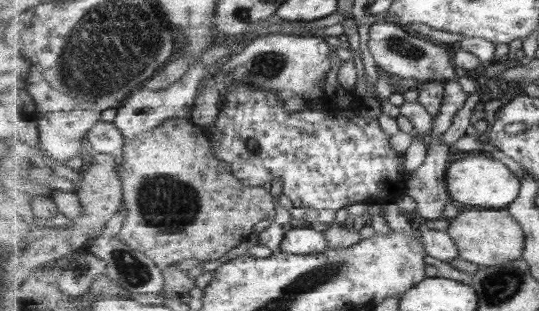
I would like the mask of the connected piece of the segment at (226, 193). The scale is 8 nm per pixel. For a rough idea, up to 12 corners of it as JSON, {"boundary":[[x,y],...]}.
{"boundary":[[188,118],[124,147],[118,237],[216,261],[276,207]]}

